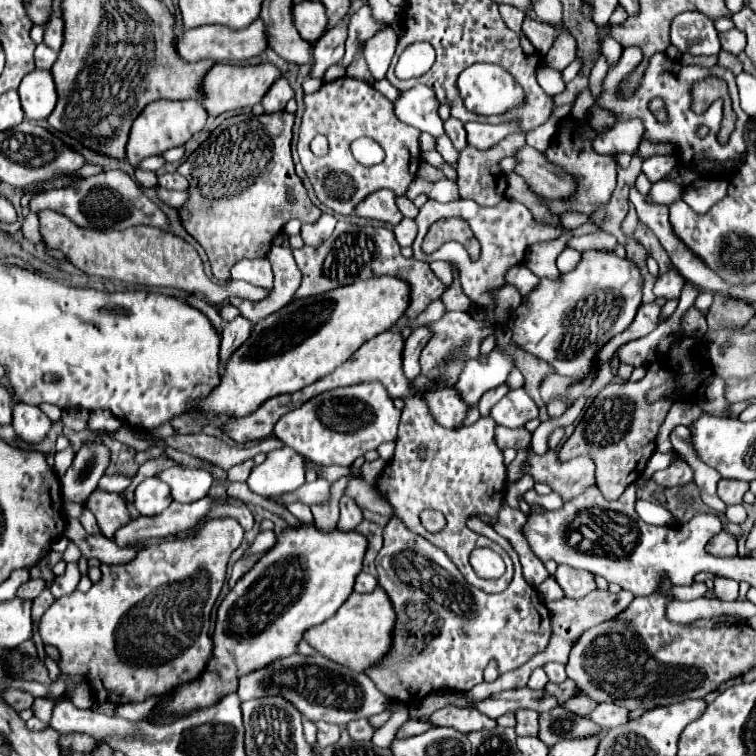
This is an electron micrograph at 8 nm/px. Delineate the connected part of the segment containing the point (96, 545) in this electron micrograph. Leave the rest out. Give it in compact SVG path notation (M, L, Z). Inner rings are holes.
M76 518L66 520L66 536L80 548L84 558L96 558L104 564L124 564L136 556L134 548L128 548L128 546L120 548L116 542L106 540L100 534L98 536L86 534L86 530Z

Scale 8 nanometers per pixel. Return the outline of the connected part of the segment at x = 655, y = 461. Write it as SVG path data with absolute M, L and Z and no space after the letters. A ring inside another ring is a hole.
M656 452L656 454L654 454L650 460L648 460L646 470L642 472L642 476L650 480L654 472L658 472L658 470L662 470L662 468L670 466L670 462L672 462L674 458L678 458L678 454L676 454L676 452L668 452L668 454L660 454L660 452Z

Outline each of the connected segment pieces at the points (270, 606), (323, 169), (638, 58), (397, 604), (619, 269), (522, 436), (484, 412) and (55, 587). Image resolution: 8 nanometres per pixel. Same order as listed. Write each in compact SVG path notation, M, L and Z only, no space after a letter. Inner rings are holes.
M300 524L296 528L286 528L280 534L276 534L274 546L236 582L236 586L222 600L212 636L214 658L208 662L204 674L198 680L178 686L174 694L170 694L158 704L158 708L174 716L174 714L190 714L196 708L212 706L222 698L222 694L236 690L238 676L248 674L250 670L258 670L276 658L294 654L296 644L302 640L304 630L312 628L314 624L322 624L326 618L334 616L336 610L352 594L354 580L362 572L362 560L366 550L368 540L358 530L342 532L334 528L328 532L320 532L314 524Z
M344 76L332 82L324 82L314 94L306 94L304 104L306 110L300 124L298 154L310 182L322 184L314 186L314 192L324 206L336 210L338 214L352 214L358 202L362 202L368 194L380 188L388 188L396 192L396 196L404 196L410 182L416 178L416 170L420 166L418 138L422 132L400 122L394 114L394 104L386 96L382 96L368 82ZM316 134L324 134L328 138L330 150L326 156L314 156L310 150L310 142ZM358 136L370 136L382 146L382 150L386 152L382 164L364 168L354 160L350 144Z
M626 48L622 52L622 58L620 62L610 68L606 80L604 80L604 92L598 100L598 106L606 108L606 110L612 110L620 116L620 120L628 120L628 118L640 118L646 126L646 134L644 138L646 140L652 140L652 142L674 142L676 144L676 154L680 158L680 164L686 166L686 168L696 168L700 160L708 158L708 160L730 160L730 158L736 158L738 154L746 152L746 144L744 144L744 132L746 132L746 124L750 120L750 116L740 108L740 102L738 102L738 88L736 88L736 80L734 80L734 74L726 68L720 68L720 66L712 66L712 68L700 68L700 66L682 66L674 60L670 60L666 54L654 54L650 60L648 60L648 68L646 68L646 76L642 76L640 80L640 88L636 94L632 94L632 98L616 98L618 96L618 90L620 90L620 84L622 80L632 74L638 64L642 62L642 50L638 48ZM708 76L716 76L716 78L724 78L724 82L728 84L728 94L732 98L732 108L736 112L736 128L732 132L732 136L728 138L726 144L720 144L718 142L718 132L720 132L720 122L722 122L722 100L716 100L710 104L710 108L698 116L692 112L690 104L692 104L692 86L698 82L698 80L704 80ZM652 98L662 98L664 100L664 108L666 108L666 122L658 122L656 116L652 112L648 112L648 102ZM700 126L708 126L708 136L700 138L696 132Z
M396 516L390 518L390 522L384 528L384 546L376 556L376 570L378 570L378 582L386 590L386 594L394 606L396 624L392 630L392 646L390 646L388 654L384 654L374 666L366 668L366 676L390 700L400 700L400 702L412 704L436 690L448 688L448 690L456 690L456 692L468 692L470 688L474 688L476 684L482 682L488 660L496 658L499 672L502 674L526 664L534 654L542 652L548 646L550 632L552 632L550 614L548 614L546 606L540 602L536 588L532 588L524 580L522 568L518 562L518 554L514 552L510 542L506 538L502 538L494 528L480 522L476 516L468 518L466 525L472 531L488 536L490 540L500 544L506 550L506 554L512 558L514 578L504 592L486 594L486 592L470 586L442 550L438 550L426 538L408 530L400 518L396 518Z
M588 250L582 254L582 260L576 266L576 270L572 270L570 274L562 274L560 280L542 278L538 288L526 296L526 302L514 310L508 326L512 330L512 342L520 346L524 352L530 352L540 360L548 362L556 370L556 374L588 378L594 370L594 356L598 348L632 324L640 304L642 304L642 274L638 266L632 260L618 258L616 254L610 252Z
M496 426L496 444L498 448L526 448L530 444L530 432L526 428L506 428L506 426Z
M502 384L502 386L498 386L498 388L494 388L494 390L488 390L482 398L480 398L480 402L478 402L478 410L480 410L480 416L488 416L488 412L490 412L490 408L500 400L500 398L504 398L506 394L510 392L510 388L508 388L508 384Z
M70 562L66 566L66 572L62 576L56 576L54 582L50 584L50 592L56 594L56 598L60 596L68 596L76 590L78 586L78 580L80 580L80 572L78 572L78 564L76 562Z

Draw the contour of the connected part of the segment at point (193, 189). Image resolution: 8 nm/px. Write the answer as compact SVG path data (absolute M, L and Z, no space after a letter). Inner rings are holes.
M244 112L232 118L226 118L202 144L198 150L194 150L180 166L178 172L190 182L188 186L188 202L186 206L178 208L180 222L184 230L206 250L212 274L218 280L228 282L230 280L230 268L242 260L242 258L260 258L266 256L266 252L272 246L274 236L282 230L282 226L298 218L302 222L316 222L320 218L320 208L314 206L306 194L306 188L302 186L302 180L298 178L290 154L290 140L292 140L292 126L294 126L294 114L288 112L274 112L274 114L262 114L254 116L252 112ZM286 190L292 190L296 196L296 202L286 200Z

